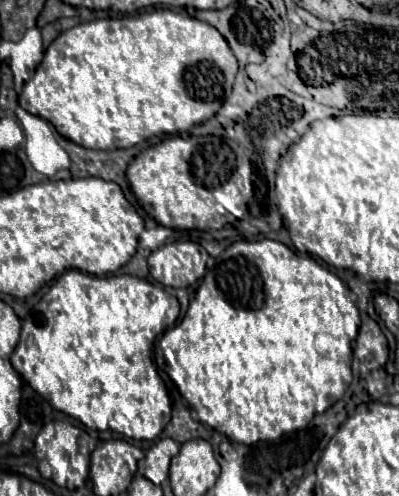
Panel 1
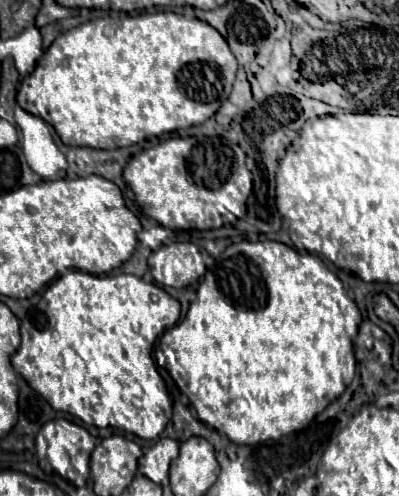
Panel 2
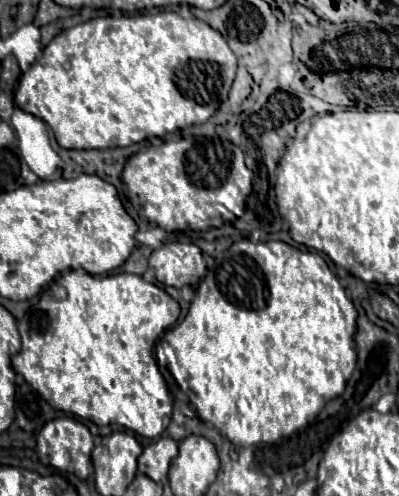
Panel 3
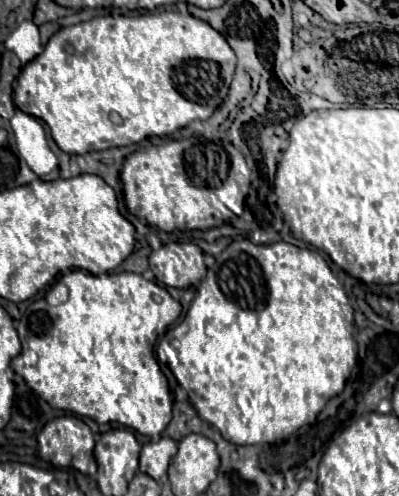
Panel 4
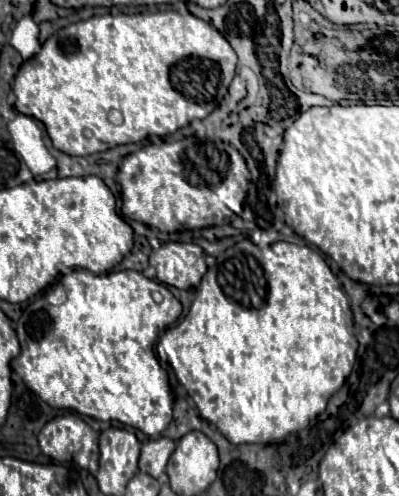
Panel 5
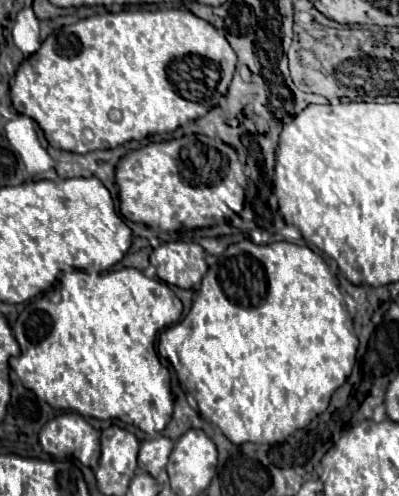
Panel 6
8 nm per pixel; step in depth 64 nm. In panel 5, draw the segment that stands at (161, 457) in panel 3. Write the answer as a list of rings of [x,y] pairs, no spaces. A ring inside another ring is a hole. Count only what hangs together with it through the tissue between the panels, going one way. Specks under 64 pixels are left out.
[[[166,436],[146,442],[140,452],[140,470],[150,474],[152,478],[158,478],[166,470],[166,464],[168,464],[174,448],[176,448],[174,440],[166,438]]]

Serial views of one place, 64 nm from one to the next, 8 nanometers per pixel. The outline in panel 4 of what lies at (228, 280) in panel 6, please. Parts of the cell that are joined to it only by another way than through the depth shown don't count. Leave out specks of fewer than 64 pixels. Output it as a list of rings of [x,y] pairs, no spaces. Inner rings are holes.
[[[238,240],[232,242],[220,256],[216,256],[216,264],[208,270],[206,278],[202,280],[196,289],[196,295],[188,314],[184,316],[184,320],[170,328],[168,332],[161,338],[157,349],[156,356],[160,364],[169,366],[172,374],[176,377],[173,388],[169,382],[170,390],[174,391],[177,387],[181,387],[186,391],[188,402],[194,404],[194,408],[198,410],[198,416],[216,426],[220,430],[220,434],[232,442],[232,444],[274,444],[276,440],[288,438],[290,434],[294,434],[298,428],[308,426],[316,422],[320,410],[326,406],[326,402],[332,396],[338,396],[344,386],[346,386],[346,378],[350,376],[352,366],[356,364],[356,340],[352,336],[354,324],[350,320],[350,306],[348,306],[348,298],[344,296],[344,290],[340,286],[340,282],[336,280],[336,276],[332,274],[330,266],[326,264],[326,260],[310,248],[298,248],[294,244],[286,244],[286,242],[274,242],[274,244],[252,244],[250,240]]]

